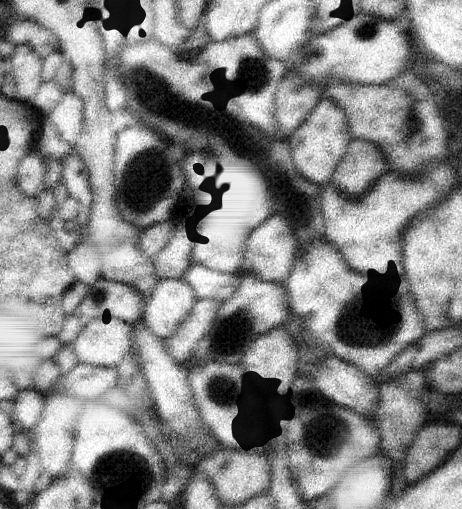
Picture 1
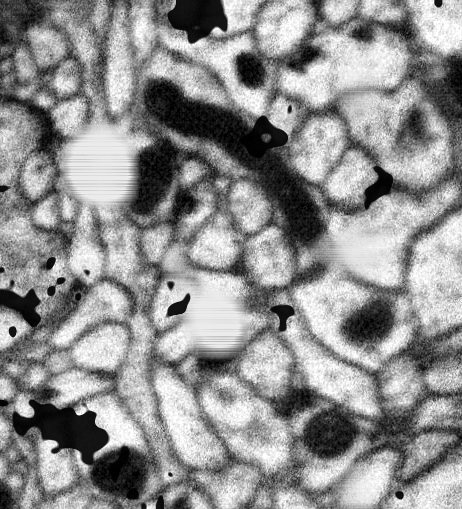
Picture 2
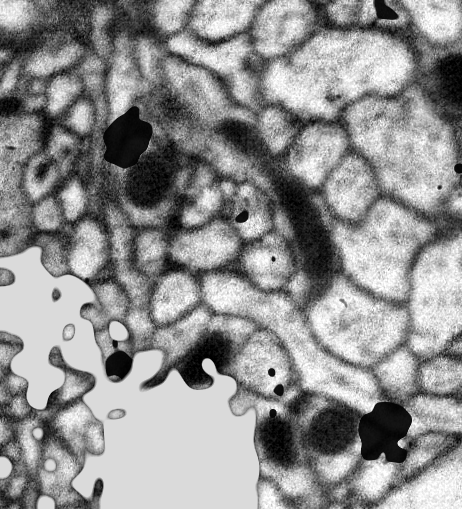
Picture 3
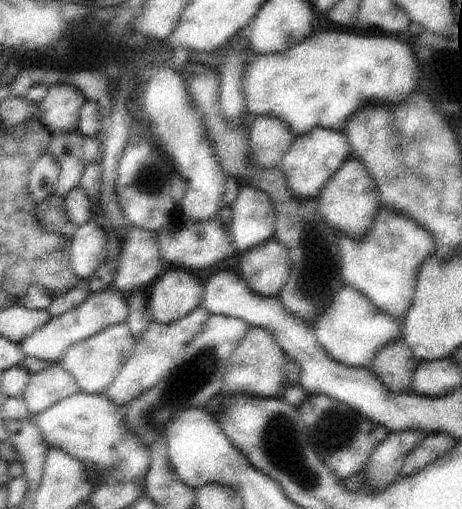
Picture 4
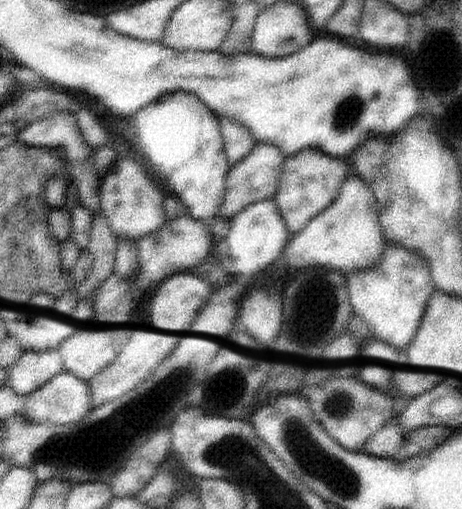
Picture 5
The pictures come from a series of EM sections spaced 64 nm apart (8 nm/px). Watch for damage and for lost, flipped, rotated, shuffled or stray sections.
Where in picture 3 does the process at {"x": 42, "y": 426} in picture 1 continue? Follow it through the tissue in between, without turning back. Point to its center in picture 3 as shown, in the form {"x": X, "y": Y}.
{"x": 61, "y": 483}

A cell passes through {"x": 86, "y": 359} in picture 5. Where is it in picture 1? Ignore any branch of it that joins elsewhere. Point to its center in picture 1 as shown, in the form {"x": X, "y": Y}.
{"x": 109, "y": 342}

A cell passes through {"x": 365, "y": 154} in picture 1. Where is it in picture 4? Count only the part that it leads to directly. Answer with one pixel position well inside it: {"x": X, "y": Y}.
{"x": 351, "y": 202}

